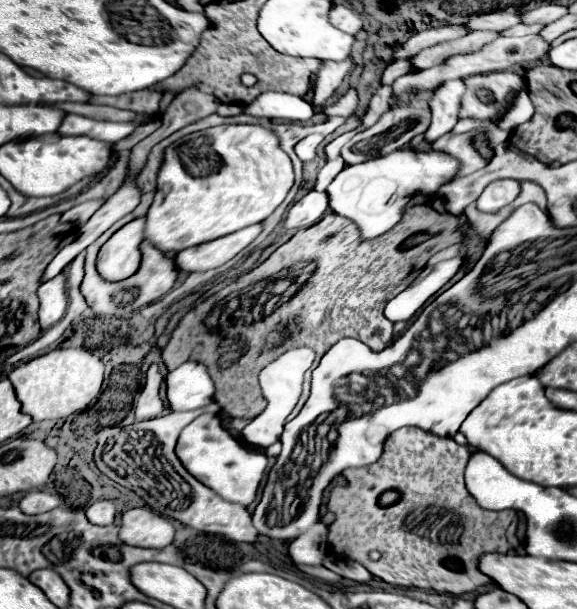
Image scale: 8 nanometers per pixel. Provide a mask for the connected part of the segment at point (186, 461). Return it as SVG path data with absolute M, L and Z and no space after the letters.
M202 413L196 417L190 425L184 427L180 433L176 455L182 461L182 465L204 485L208 485L212 491L216 491L222 499L240 503L248 507L258 493L258 485L262 479L262 473L266 469L266 455L262 451L252 451L238 439L234 439L220 423L218 415Z

